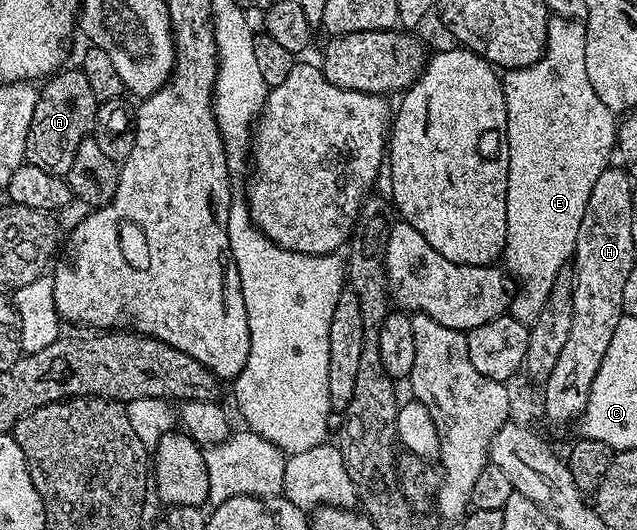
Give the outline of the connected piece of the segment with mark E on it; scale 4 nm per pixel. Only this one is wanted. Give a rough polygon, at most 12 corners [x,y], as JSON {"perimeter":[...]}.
{"perimeter":[[586,30],[505,71],[502,264],[530,326],[575,257],[618,120]]}

